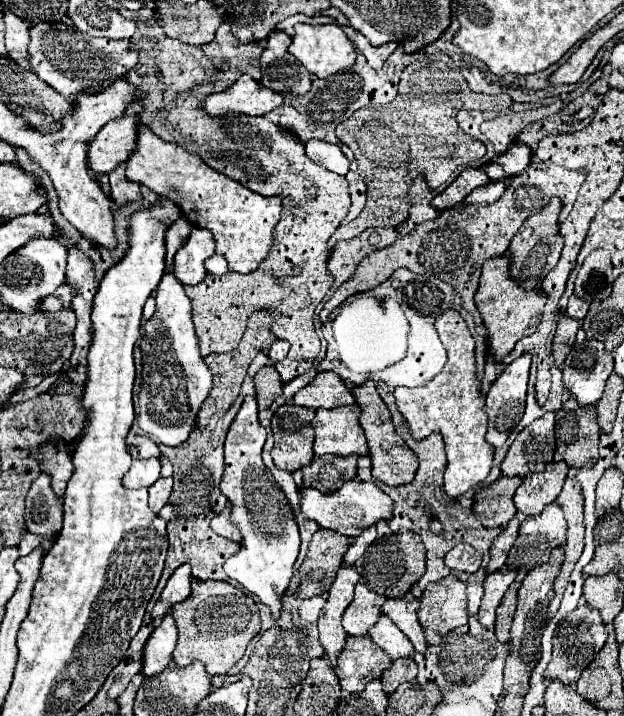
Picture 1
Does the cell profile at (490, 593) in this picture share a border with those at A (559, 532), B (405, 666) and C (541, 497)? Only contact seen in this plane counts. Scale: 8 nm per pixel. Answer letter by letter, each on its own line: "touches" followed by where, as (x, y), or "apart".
A: touches (513, 570)
B: apart
C: apart

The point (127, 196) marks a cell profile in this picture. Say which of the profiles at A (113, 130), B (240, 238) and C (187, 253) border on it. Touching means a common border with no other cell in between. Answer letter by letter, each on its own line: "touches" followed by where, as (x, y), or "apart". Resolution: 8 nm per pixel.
A: touches (115, 167)
B: touches (127, 176)
C: apart

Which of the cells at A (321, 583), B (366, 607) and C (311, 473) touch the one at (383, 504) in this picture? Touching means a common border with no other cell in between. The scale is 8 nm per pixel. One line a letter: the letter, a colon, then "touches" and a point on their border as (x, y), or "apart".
A: touches (336, 531)
B: apart
C: touches (329, 492)

